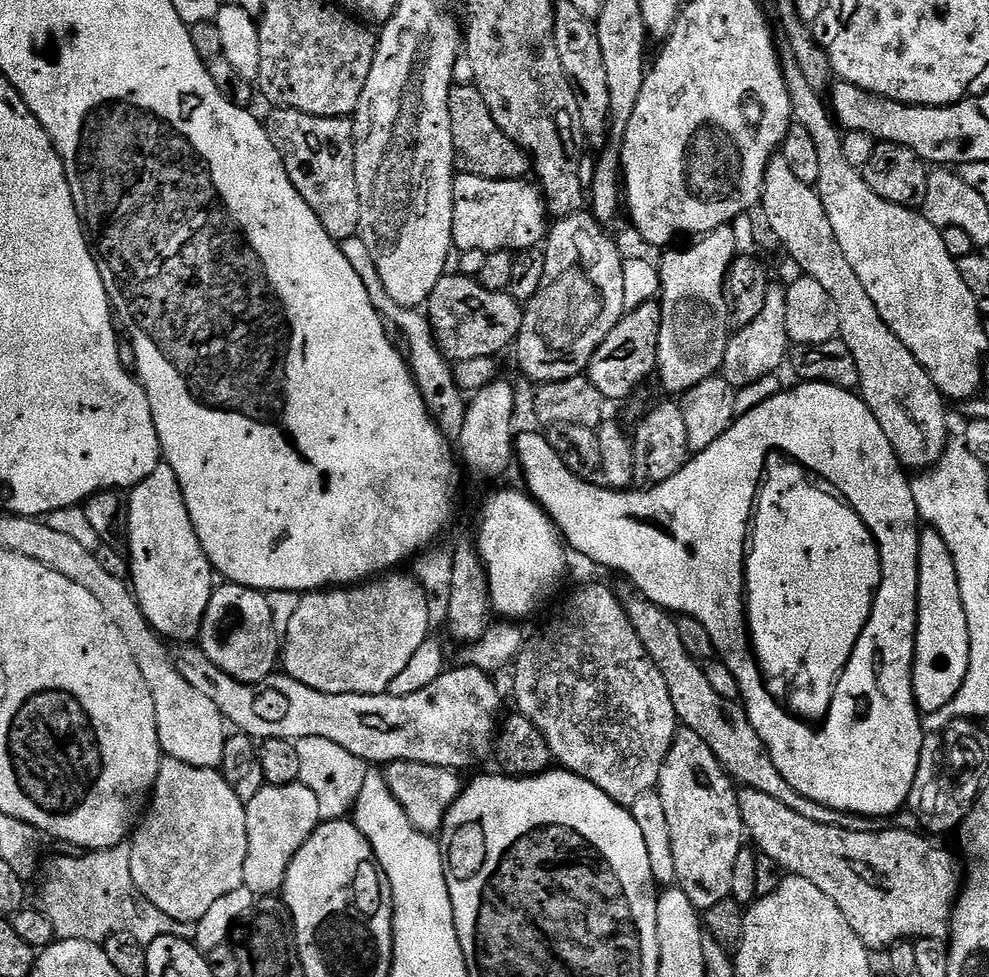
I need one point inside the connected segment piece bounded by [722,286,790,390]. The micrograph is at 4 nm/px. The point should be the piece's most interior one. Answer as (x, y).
(762, 347)

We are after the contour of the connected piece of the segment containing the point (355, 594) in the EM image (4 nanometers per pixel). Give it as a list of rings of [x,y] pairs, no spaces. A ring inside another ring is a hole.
[[[396,570],[391,574],[381,575],[379,578],[373,578],[363,584],[355,586],[336,586],[331,590],[321,590],[318,592],[309,592],[299,597],[300,605],[292,612],[292,617],[288,620],[288,633],[285,631],[282,636],[282,668],[287,675],[292,676],[298,682],[310,686],[314,690],[322,690],[326,694],[374,694],[383,696],[388,691],[390,682],[394,682],[394,677],[406,669],[410,664],[410,658],[417,653],[418,648],[422,646],[425,640],[429,639],[430,614],[426,606],[426,594],[420,581],[415,575],[404,573],[404,570]]]

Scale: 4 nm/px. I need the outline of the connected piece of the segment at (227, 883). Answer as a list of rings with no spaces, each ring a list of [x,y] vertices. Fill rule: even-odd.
[[[161,759],[156,785],[152,787],[150,803],[143,813],[138,827],[130,836],[130,874],[134,874],[134,886],[138,886],[142,895],[150,902],[154,902],[154,906],[158,906],[158,910],[162,910],[162,914],[170,914],[170,918],[183,924],[195,924],[202,918],[202,914],[206,914],[206,910],[210,910],[210,906],[214,906],[214,902],[218,902],[218,898],[223,898],[225,894],[244,887],[244,867],[248,857],[246,804],[243,799],[240,801],[240,796],[236,792],[238,791],[234,785],[227,781],[217,769],[199,768],[198,766],[188,766],[186,762],[178,760]]]

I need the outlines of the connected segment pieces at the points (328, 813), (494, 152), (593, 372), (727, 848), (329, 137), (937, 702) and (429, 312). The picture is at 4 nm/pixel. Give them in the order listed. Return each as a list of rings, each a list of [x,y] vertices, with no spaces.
[[[326,738],[298,740],[295,741],[295,746],[298,750],[298,762],[302,766],[299,783],[314,790],[321,821],[345,819],[356,807],[356,799],[362,791],[362,782],[366,778],[369,765],[354,758],[350,750],[342,750],[338,742],[326,742]]]
[[[453,83],[450,90],[450,130],[454,134],[454,150],[457,165],[463,171],[478,178],[491,180],[523,180],[532,172],[532,162],[528,153],[514,141],[506,138],[486,106],[486,98],[476,89],[475,83]]]
[[[649,302],[631,309],[618,322],[618,326],[606,334],[606,342],[594,350],[594,358],[590,358],[586,373],[588,380],[604,395],[605,401],[626,399],[648,375],[656,372],[659,333],[660,305]]]
[[[687,730],[677,731],[674,742],[670,746],[670,754],[666,754],[658,791],[662,798],[662,806],[666,809],[666,823],[670,826],[670,846],[674,846],[674,870],[676,884],[690,898],[690,902],[698,910],[705,910],[733,895],[732,883],[736,880],[736,863],[740,860],[740,847],[746,844],[746,833],[742,814],[740,813],[740,797],[734,787],[734,780],[714,758],[710,746],[698,738],[698,734]]]
[[[272,108],[269,113],[268,137],[286,166],[294,190],[302,194],[332,240],[345,242],[351,236],[353,239],[360,230],[360,203],[358,182],[354,178],[356,143],[352,137],[352,120],[311,116],[293,108]]]
[[[925,527],[920,533],[920,545],[918,546],[918,618],[916,619],[916,649],[914,650],[914,666],[912,667],[912,685],[914,686],[914,698],[916,707],[921,713],[937,712],[942,710],[962,690],[962,682],[966,682],[966,670],[970,666],[970,626],[966,626],[966,606],[962,606],[962,590],[958,590],[958,570],[954,570],[954,558],[942,538],[934,528]]]
[[[445,274],[428,295],[426,315],[437,347],[449,361],[455,362],[466,358],[499,357],[504,347],[515,345],[518,334],[522,330],[524,309],[508,292],[491,292],[480,285],[479,279],[468,276],[452,276]]]

